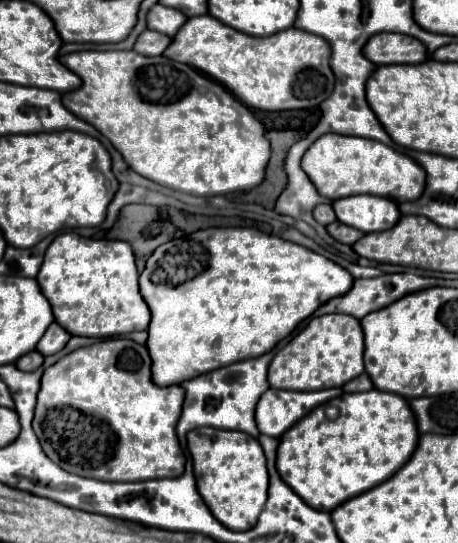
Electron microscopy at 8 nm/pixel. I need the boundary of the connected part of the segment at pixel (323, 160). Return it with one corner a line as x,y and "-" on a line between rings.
323,134
317,138
301,160
301,168
311,178
321,196
329,200
345,198
357,194
377,194
387,196
393,202
415,202
425,190
425,170
407,154
393,150
375,140
343,136
343,134

